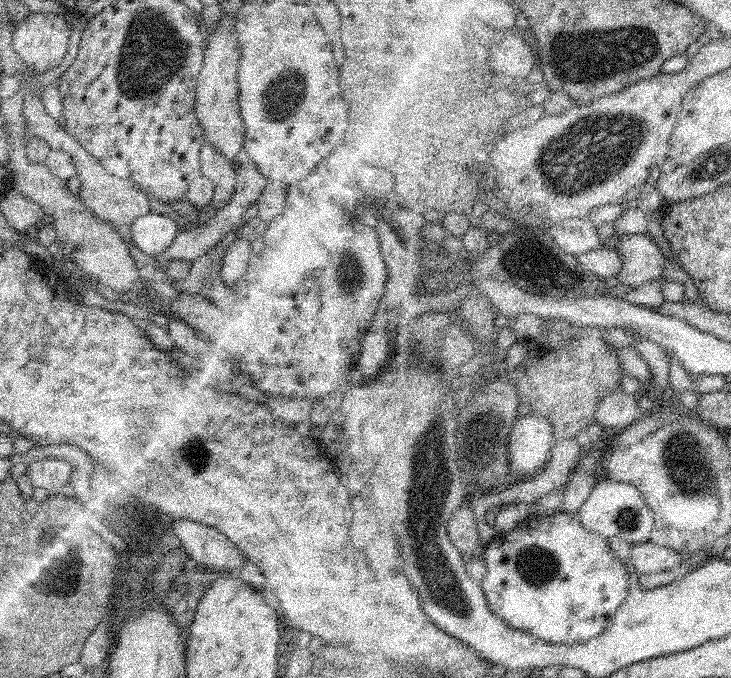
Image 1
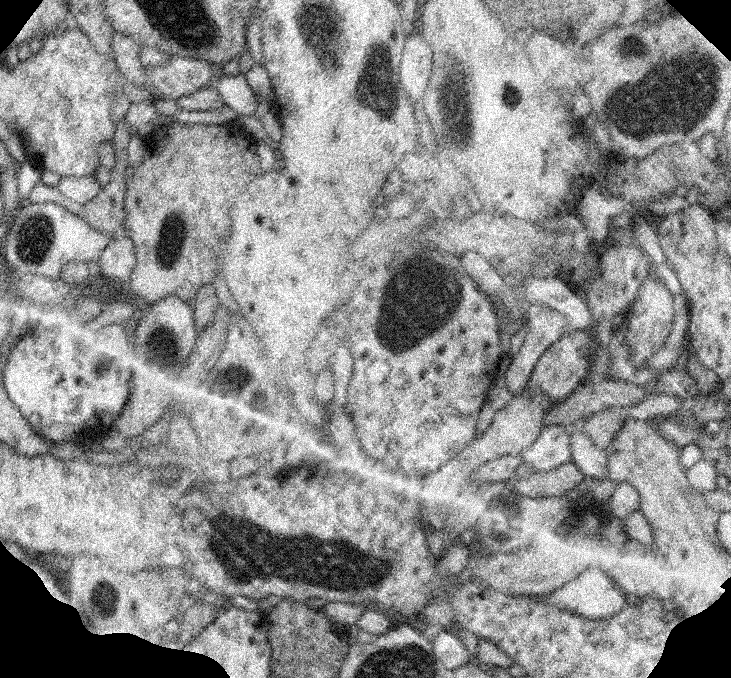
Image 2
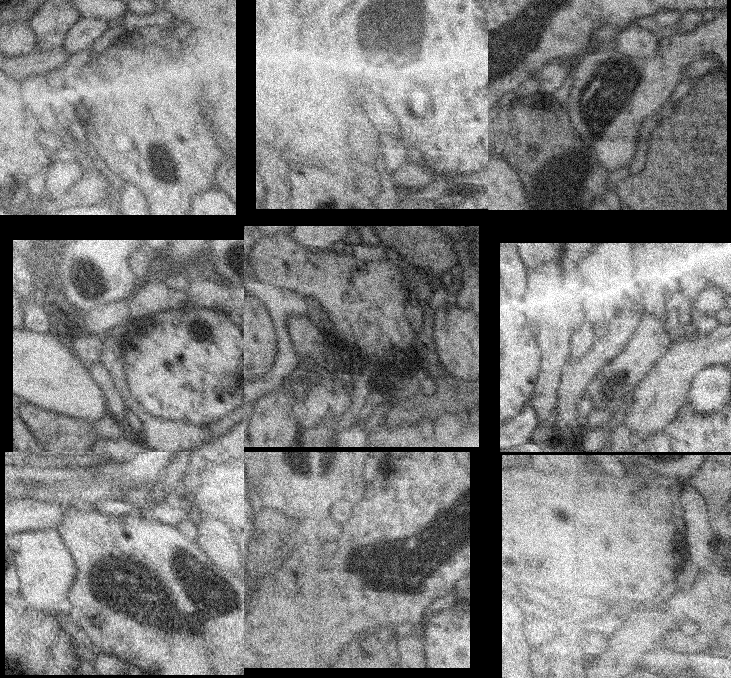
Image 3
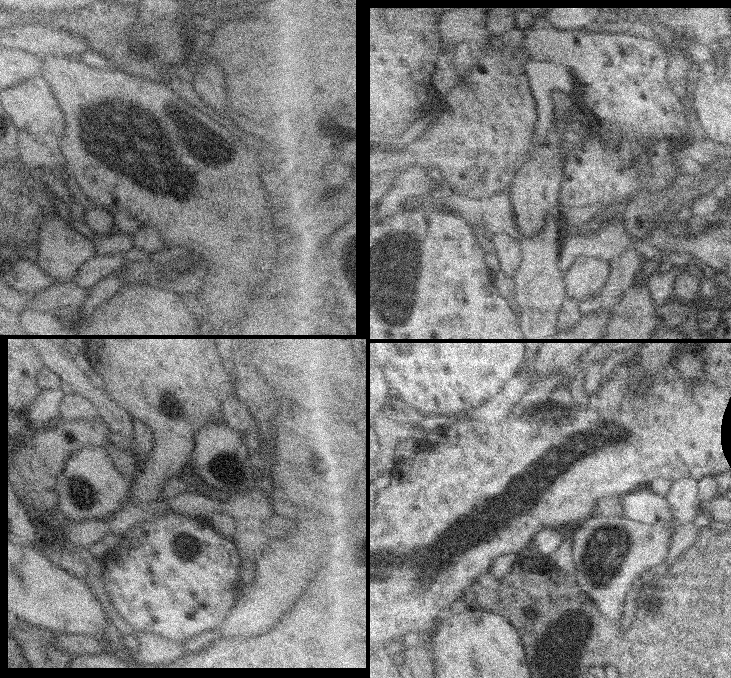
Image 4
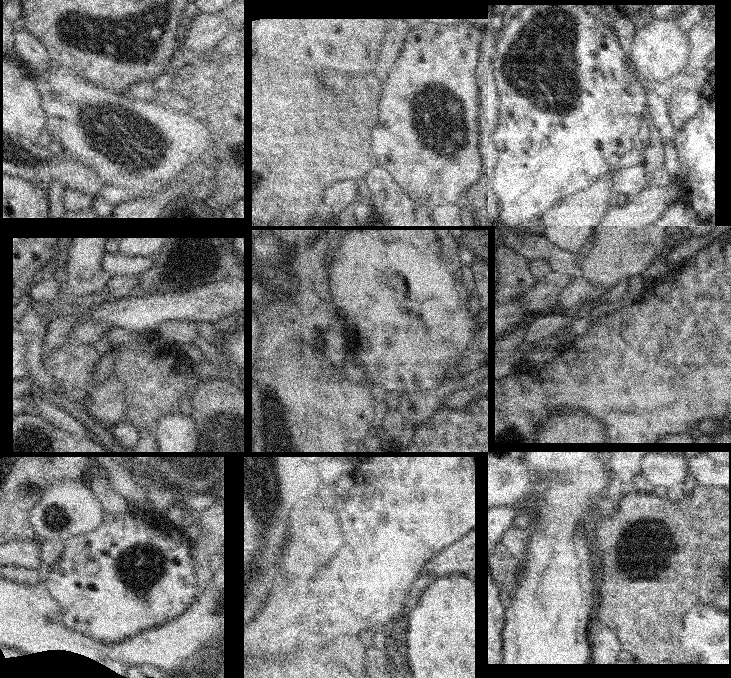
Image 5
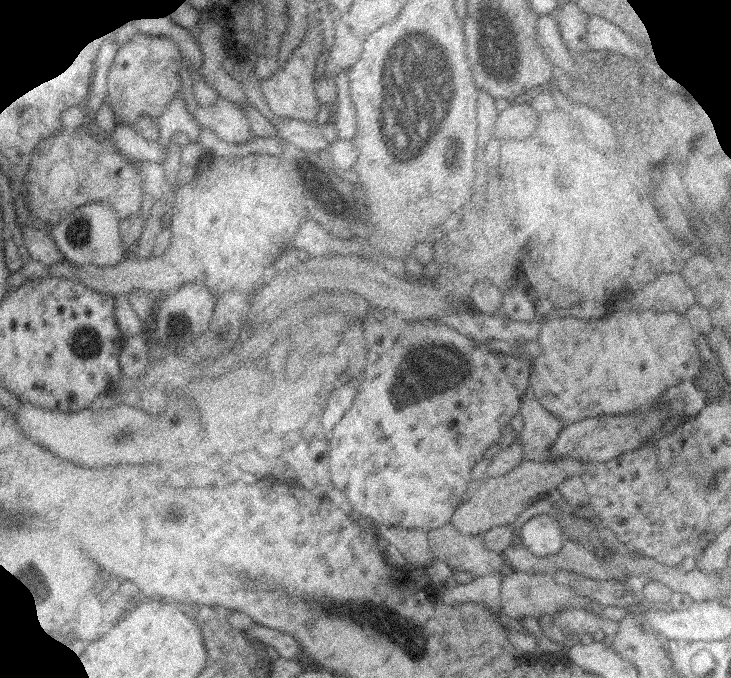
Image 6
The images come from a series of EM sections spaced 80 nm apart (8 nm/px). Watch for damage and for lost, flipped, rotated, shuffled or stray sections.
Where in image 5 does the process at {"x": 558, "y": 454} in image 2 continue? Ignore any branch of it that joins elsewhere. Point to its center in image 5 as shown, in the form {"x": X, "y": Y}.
{"x": 569, "y": 232}

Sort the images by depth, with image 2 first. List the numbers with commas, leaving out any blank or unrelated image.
2, 3, 4, 6, 1, 5

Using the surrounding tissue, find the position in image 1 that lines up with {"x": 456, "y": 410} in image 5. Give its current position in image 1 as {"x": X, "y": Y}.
{"x": 254, "y": 409}

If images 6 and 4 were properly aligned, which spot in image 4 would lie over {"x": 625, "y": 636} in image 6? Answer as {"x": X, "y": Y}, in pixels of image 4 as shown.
{"x": 719, "y": 255}

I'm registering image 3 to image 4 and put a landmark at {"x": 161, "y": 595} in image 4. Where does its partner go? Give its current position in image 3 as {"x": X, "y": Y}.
{"x": 172, "y": 382}

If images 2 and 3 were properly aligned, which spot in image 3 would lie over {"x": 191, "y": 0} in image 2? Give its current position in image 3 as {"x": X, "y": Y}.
{"x": 12, "y": 658}

